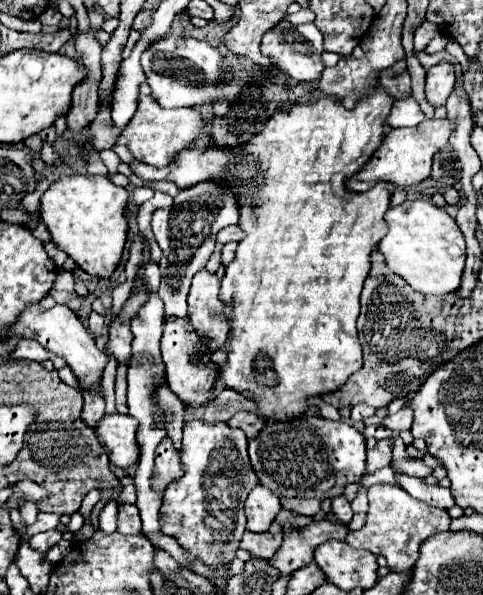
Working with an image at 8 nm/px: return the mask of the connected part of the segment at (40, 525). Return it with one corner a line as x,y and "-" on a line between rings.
40,512
37,521
28,527
27,533
22,537
23,541
29,541
29,539
37,533
47,531
49,529
55,529
60,523
60,516
54,513

